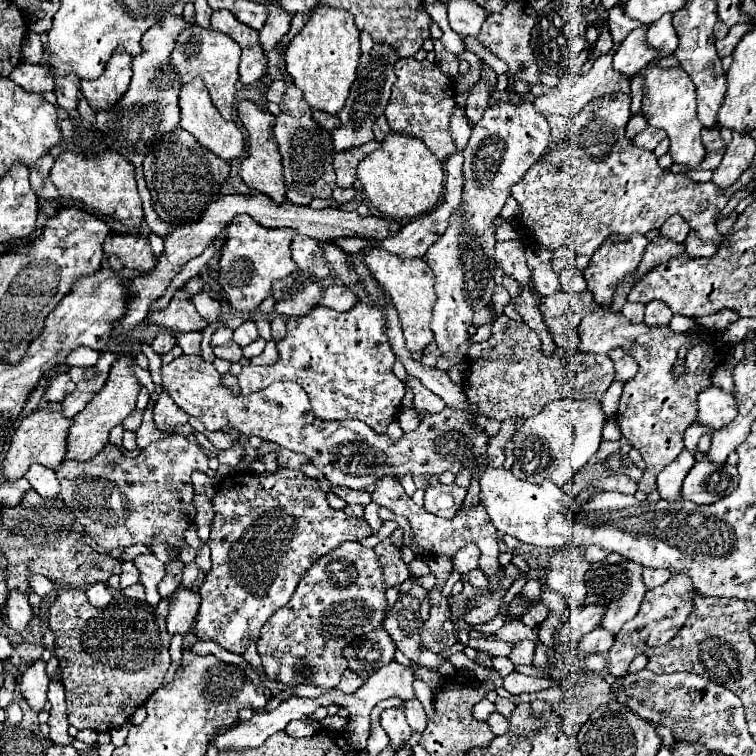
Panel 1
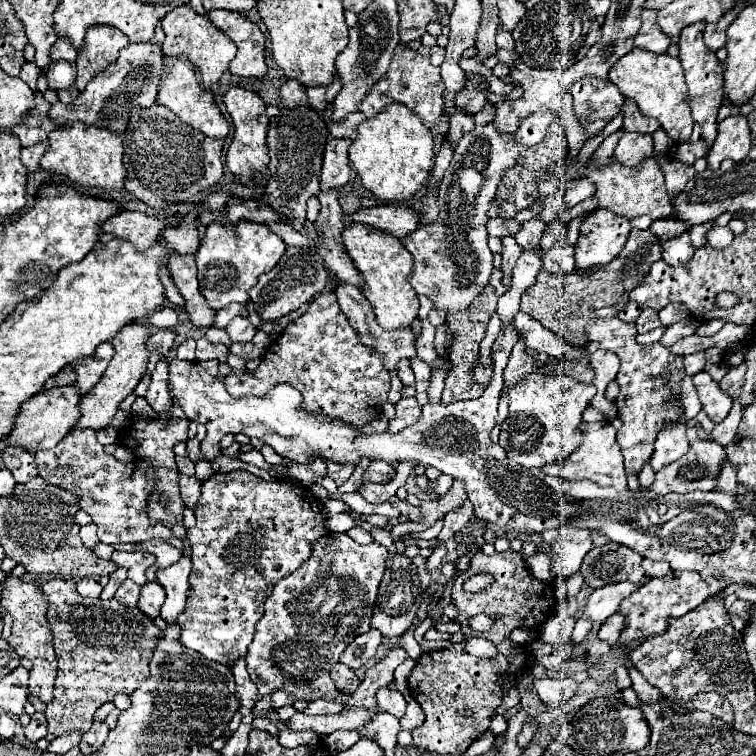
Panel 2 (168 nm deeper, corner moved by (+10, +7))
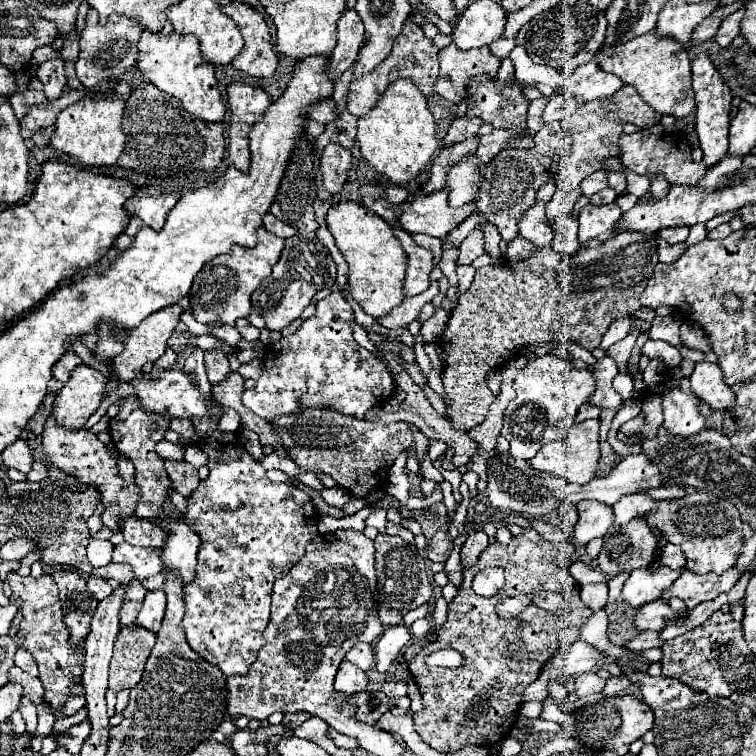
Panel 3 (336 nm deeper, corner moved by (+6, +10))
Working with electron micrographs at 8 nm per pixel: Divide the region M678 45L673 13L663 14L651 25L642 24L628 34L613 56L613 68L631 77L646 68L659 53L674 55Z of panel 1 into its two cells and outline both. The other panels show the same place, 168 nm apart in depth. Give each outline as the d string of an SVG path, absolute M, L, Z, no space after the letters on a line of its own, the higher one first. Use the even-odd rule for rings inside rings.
M673 13L663 14L659 20L650 25L646 42L661 55L674 55L679 45L679 38L673 25Z
M642 24L632 30L632 33L621 42L613 56L613 68L617 72L631 77L646 68L658 56L659 51L648 46L646 42L649 28L649 24Z

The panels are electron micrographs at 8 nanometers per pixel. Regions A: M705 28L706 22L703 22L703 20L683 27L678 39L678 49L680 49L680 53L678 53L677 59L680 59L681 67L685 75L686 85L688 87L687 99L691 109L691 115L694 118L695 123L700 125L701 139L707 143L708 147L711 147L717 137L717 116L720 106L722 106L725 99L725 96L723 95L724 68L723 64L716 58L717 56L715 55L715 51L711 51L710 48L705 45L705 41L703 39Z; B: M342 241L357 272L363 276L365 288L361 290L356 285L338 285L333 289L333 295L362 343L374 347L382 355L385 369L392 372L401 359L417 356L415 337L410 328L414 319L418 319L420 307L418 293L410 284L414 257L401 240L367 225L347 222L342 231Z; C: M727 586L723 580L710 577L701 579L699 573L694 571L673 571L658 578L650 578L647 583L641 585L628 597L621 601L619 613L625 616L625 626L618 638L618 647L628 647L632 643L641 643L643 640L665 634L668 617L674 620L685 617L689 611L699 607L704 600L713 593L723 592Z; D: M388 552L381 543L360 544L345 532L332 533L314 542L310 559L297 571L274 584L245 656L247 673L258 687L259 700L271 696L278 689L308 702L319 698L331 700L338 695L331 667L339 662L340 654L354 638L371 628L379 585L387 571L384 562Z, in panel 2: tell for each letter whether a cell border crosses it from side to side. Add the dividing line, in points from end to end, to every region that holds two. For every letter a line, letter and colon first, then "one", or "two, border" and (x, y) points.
A: one
B: two, border (363, 290), (363, 296), (382, 327), (388, 330), (409, 328)
C: one
D: one

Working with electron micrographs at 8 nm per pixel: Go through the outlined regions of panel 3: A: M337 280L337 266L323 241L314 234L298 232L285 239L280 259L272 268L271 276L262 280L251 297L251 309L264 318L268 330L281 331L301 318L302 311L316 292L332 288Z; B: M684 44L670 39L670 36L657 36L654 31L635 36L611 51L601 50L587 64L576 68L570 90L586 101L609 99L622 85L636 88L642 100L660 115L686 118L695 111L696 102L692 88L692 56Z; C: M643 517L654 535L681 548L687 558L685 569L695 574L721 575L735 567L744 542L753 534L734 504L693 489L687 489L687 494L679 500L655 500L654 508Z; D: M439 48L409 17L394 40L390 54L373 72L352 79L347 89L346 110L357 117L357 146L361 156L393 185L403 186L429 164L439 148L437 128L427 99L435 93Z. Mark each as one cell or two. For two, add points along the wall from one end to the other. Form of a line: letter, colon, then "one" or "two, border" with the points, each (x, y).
A: one
B: two, border (596, 58), (596, 62), (605, 71), (613, 73), (624, 84)
C: one
D: two, border (427, 98), (407, 77), (399, 77), (377, 98), (370, 109), (357, 118)

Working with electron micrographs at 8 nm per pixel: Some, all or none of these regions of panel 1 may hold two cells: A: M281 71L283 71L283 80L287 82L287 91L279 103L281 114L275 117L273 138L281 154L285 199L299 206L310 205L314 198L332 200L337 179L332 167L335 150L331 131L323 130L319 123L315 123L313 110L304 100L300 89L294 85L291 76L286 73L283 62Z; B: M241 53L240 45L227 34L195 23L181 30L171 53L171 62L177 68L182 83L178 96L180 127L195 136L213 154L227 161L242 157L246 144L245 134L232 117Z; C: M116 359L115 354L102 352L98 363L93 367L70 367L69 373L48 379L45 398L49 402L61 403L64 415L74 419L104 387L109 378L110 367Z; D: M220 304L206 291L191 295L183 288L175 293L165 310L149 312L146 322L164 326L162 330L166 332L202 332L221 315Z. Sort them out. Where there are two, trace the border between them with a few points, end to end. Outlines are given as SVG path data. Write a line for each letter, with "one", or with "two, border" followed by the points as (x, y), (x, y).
A: one
B: two, border (182, 84), (194, 76), (199, 76), (217, 111), (225, 119), (232, 121)
C: two, border (69, 373), (68, 375), (74, 388), (61, 403)
D: two, border (191, 295), (189, 299), (194, 307), (209, 322)

